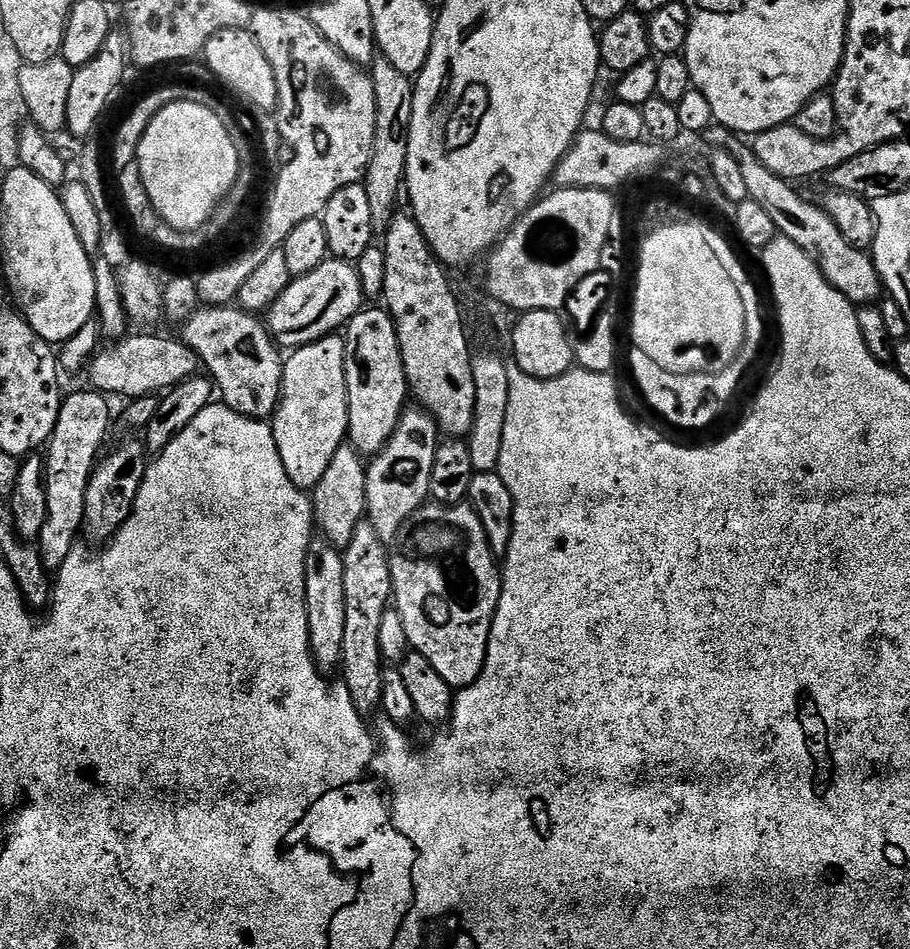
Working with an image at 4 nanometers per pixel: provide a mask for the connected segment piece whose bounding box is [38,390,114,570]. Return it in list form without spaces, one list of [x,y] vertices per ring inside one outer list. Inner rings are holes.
[[[95,390],[88,392],[72,392],[60,401],[58,422],[54,426],[54,434],[48,439],[46,445],[46,526],[42,526],[42,534],[38,541],[40,557],[49,570],[58,570],[67,564],[70,554],[78,546],[76,540],[82,536],[84,515],[86,514],[86,486],[90,486],[92,471],[95,470],[102,453],[105,451],[104,443],[108,440],[108,431],[114,424],[114,412],[108,405],[109,397]]]

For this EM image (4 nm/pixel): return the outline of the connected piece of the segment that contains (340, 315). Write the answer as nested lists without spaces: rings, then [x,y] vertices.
[[[329,258],[321,262],[310,274],[302,274],[289,282],[282,295],[272,303],[266,313],[266,327],[272,339],[284,350],[295,350],[320,340],[323,336],[339,333],[353,320],[365,307],[366,297],[360,281],[360,275],[356,273],[355,263],[347,260]]]

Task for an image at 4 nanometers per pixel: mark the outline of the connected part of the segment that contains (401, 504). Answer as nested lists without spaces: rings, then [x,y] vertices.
[[[412,406],[400,415],[396,433],[388,439],[388,445],[371,457],[367,465],[366,516],[386,542],[400,533],[402,526],[418,509],[429,503],[430,470],[434,470],[437,443],[438,429],[435,420],[423,408]]]

